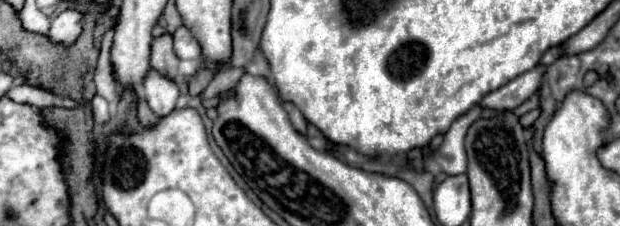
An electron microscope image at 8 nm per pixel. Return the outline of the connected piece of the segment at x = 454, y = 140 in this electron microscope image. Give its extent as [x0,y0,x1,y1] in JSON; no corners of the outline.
[433,106,481,174]

